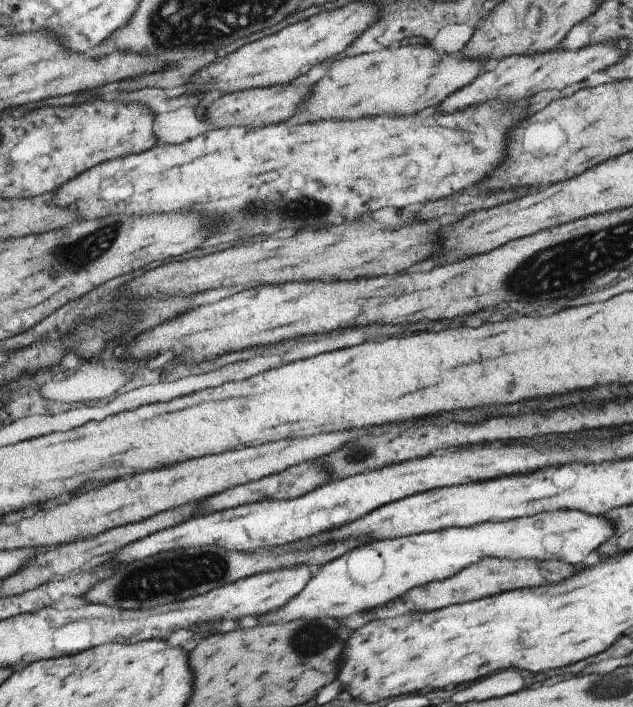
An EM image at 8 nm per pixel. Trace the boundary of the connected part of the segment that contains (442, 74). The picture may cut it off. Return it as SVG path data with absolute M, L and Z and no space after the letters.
M399 46L395 50L381 50L377 54L353 55L342 57L330 62L327 72L314 82L308 95L294 110L290 121L295 123L316 123L325 120L353 120L353 118L365 118L365 116L409 116L415 112L421 112L423 108L429 110L440 103L452 92L463 88L470 83L482 70L487 61L472 61L464 59L459 53L435 54L425 46Z

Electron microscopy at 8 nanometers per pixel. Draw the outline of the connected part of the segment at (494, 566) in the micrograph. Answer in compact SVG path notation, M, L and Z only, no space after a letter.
M485 558L477 566L467 566L461 570L461 574L455 574L453 578L447 578L445 582L433 582L429 586L416 587L417 590L409 590L405 594L405 600L411 600L415 604L415 610L437 610L449 604L459 604L459 602L469 602L469 600L479 600L485 596L495 596L507 590L521 590L521 588L531 588L531 586L545 586L545 584L555 584L563 582L577 574L577 568L565 562L533 562L533 560L491 560Z

